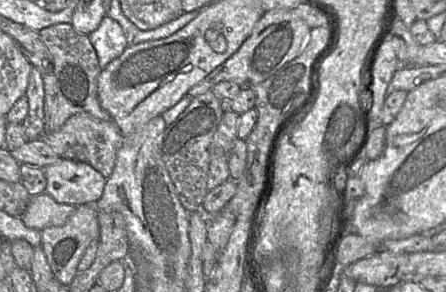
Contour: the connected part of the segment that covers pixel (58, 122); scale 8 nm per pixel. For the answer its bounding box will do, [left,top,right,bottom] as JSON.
[39,23,110,131]

